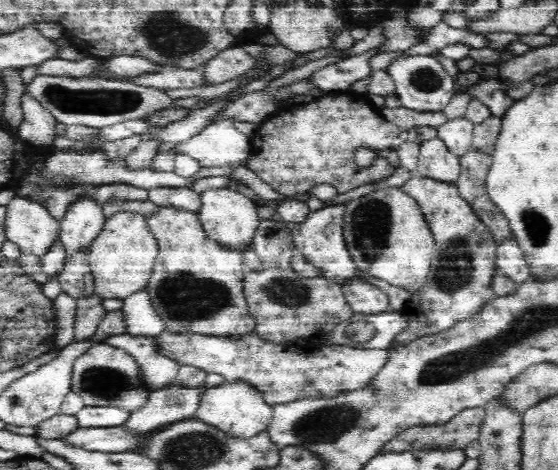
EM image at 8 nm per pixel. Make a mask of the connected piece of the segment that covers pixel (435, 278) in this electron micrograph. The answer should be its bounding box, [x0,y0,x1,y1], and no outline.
[398,177,499,343]

